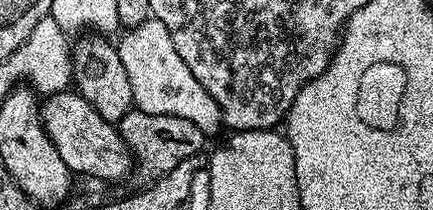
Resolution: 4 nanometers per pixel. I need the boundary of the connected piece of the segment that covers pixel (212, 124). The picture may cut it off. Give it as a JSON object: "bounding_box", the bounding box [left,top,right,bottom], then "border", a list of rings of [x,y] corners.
{"bounding_box":[115,17,222,137],"border":[[[149,17],[142,21],[142,25],[127,28],[120,37],[120,43],[115,44],[115,49],[122,57],[126,77],[130,77],[135,110],[194,121],[205,137],[212,137],[222,131],[220,106],[190,73],[190,65],[178,57],[178,49],[174,49],[174,41],[170,41],[170,29],[166,29],[162,21]]]}

